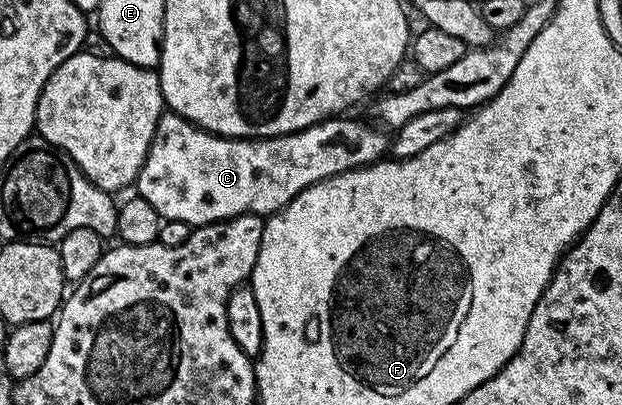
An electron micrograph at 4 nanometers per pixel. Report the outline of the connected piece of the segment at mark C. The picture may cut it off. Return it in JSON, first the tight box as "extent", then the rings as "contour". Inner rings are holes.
{"extent":[137,113,387,228],"contour":[[[163,113],[162,119],[156,124],[154,139],[142,171],[138,173],[137,193],[148,200],[152,208],[156,208],[163,220],[180,220],[187,222],[191,228],[206,226],[210,222],[223,222],[225,218],[235,218],[241,214],[272,215],[285,208],[296,195],[312,184],[361,166],[370,166],[387,153],[387,135],[377,125],[346,117],[350,116],[327,118],[324,122],[309,126],[307,130],[282,134],[279,138],[222,138],[193,126],[179,114]]]}

